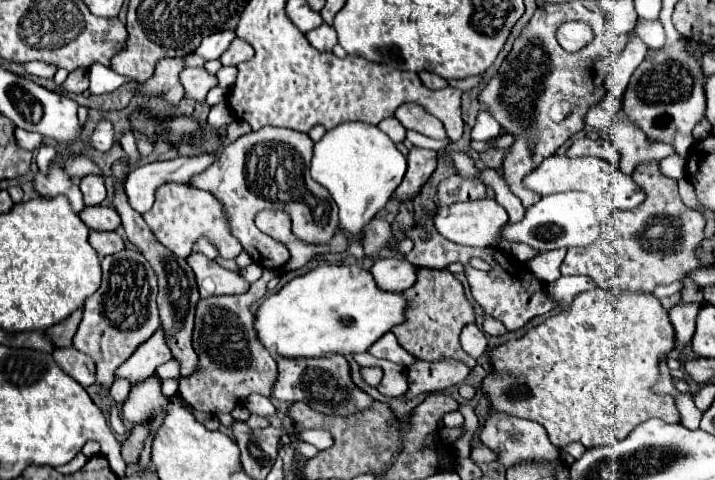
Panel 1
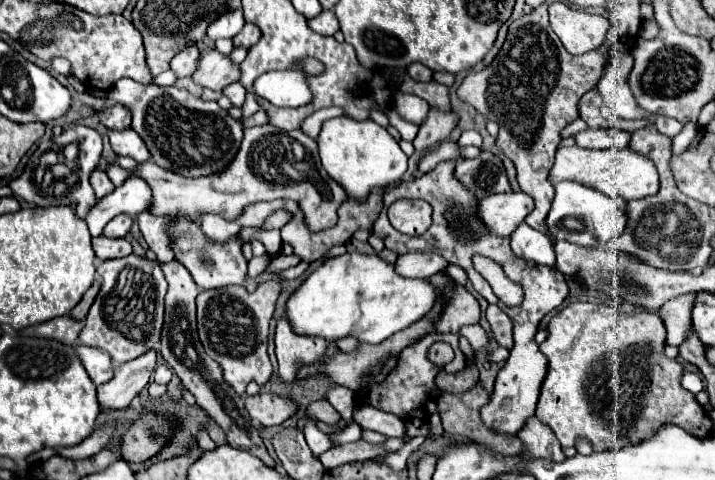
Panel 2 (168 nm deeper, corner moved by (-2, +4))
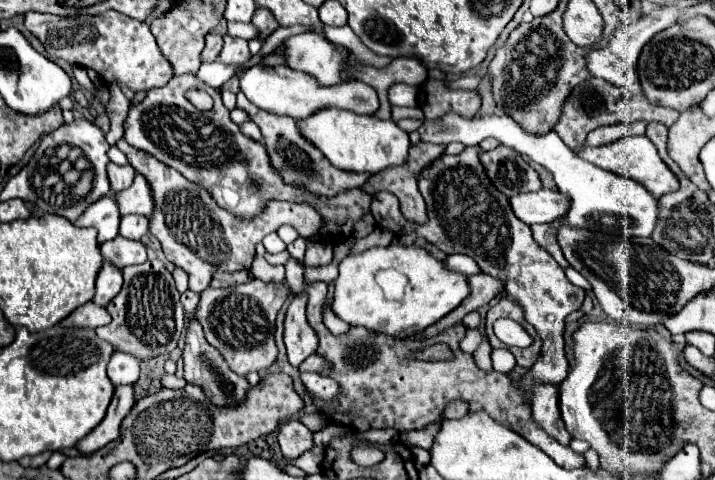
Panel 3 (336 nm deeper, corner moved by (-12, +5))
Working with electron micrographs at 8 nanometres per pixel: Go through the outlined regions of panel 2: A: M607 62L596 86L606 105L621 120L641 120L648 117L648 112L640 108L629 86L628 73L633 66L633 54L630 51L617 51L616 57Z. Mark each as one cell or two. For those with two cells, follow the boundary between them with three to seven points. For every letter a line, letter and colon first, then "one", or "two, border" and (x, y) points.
A: one

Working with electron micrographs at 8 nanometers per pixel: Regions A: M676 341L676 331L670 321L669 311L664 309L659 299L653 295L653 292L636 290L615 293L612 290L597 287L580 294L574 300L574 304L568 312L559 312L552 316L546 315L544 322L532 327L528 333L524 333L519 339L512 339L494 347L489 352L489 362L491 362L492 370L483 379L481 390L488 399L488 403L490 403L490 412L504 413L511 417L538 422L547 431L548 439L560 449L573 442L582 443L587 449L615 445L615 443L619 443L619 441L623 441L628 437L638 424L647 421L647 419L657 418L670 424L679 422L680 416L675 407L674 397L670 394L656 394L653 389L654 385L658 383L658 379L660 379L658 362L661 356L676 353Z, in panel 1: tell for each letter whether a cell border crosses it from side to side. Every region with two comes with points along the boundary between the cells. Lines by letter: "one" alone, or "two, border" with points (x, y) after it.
A: one

